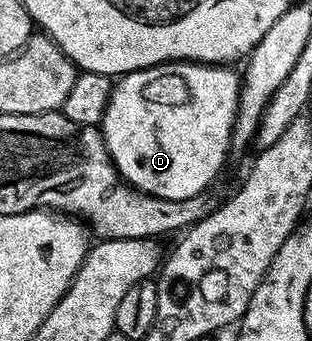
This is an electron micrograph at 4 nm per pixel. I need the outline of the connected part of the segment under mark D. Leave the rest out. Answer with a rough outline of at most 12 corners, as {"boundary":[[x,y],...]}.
{"boundary":[[234,68],[124,73],[103,116],[120,178],[190,202],[232,152]]}

